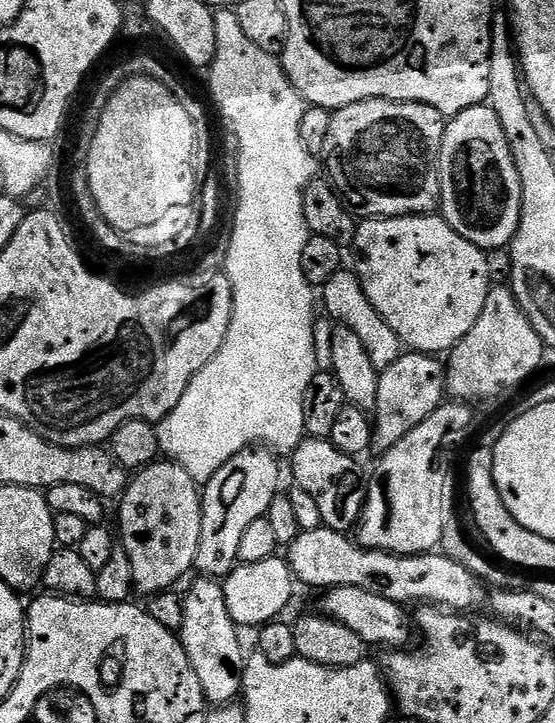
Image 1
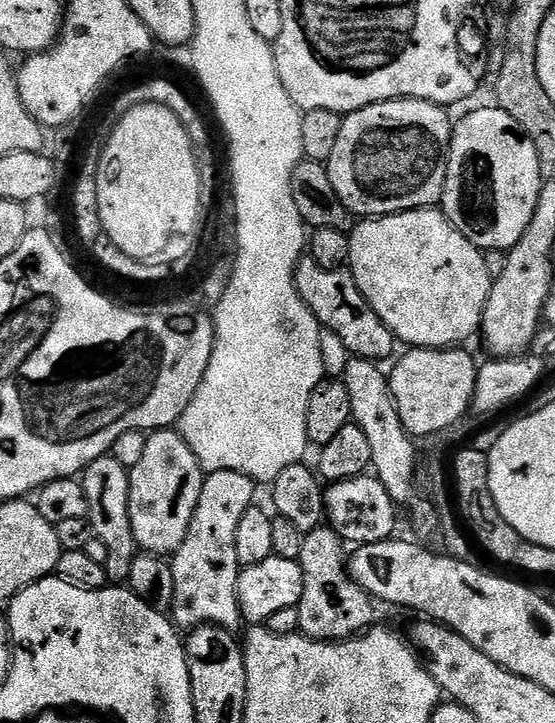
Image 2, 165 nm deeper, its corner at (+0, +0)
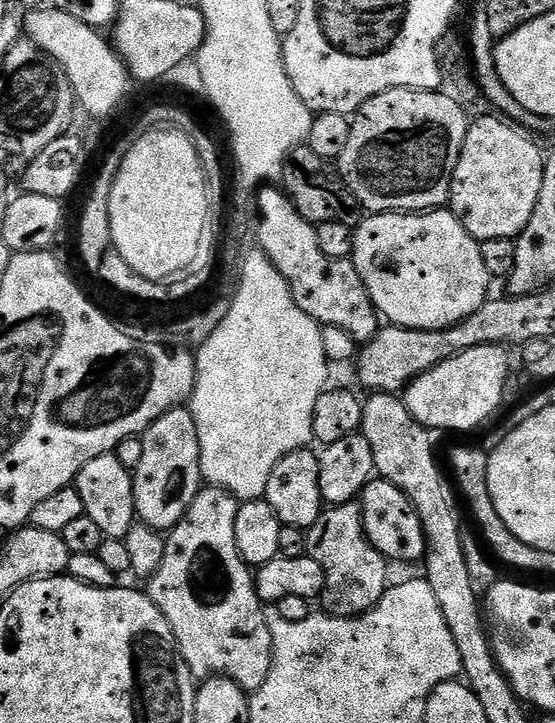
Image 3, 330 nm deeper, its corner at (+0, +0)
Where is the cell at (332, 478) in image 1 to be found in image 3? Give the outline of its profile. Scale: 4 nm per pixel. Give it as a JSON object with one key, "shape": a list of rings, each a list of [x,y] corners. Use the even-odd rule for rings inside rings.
{"shape":[[[374,478],[368,483],[358,497],[362,526],[369,542],[389,562],[396,560],[400,564],[412,564],[423,561],[426,542],[424,541],[424,527],[406,494],[394,486],[394,482]]]}

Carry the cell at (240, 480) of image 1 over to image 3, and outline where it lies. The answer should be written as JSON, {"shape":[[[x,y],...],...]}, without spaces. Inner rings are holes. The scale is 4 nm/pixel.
{"shape":[[[201,487],[200,493],[194,498],[194,502],[190,502],[186,514],[176,523],[176,527],[167,533],[166,558],[162,558],[162,566],[158,566],[158,574],[154,574],[151,580],[147,581],[146,595],[148,599],[154,602],[154,606],[158,606],[158,610],[166,618],[166,622],[176,639],[176,644],[180,648],[182,658],[197,681],[203,682],[210,676],[225,676],[238,682],[240,688],[251,694],[260,689],[262,682],[266,682],[266,674],[270,674],[272,635],[270,634],[265,605],[262,603],[260,595],[256,593],[253,569],[244,561],[242,554],[238,554],[238,546],[234,542],[234,518],[238,518],[239,509],[240,504],[236,497],[230,495],[225,488]]]}

